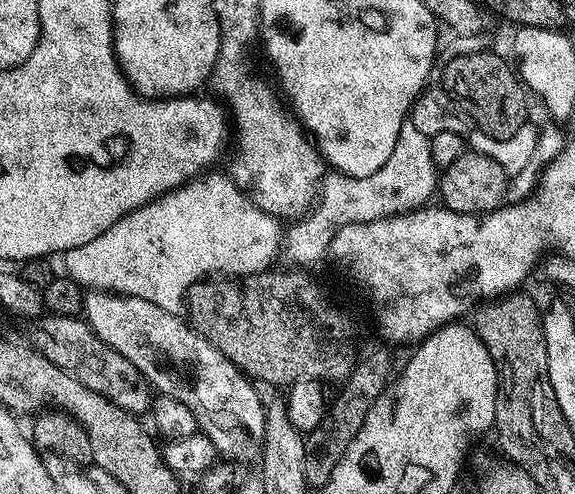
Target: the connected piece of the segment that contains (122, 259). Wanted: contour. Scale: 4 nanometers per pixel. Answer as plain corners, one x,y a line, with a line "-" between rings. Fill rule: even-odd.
225,173
205,175
206,182
202,180
189,180
182,182
181,185
162,193
158,198
153,198
150,202
145,202
140,208
136,208
131,214
124,215
120,220
116,220
116,224
112,224
112,228
108,228
108,232
104,232
100,236
96,236
96,240
88,240
88,244
80,244
80,248
72,248
65,251
66,258
65,273
74,282
77,282
82,288
90,292
109,292
111,294
120,294
127,298
139,298
140,300
148,300
152,304
156,304
160,308
164,308
168,312
178,314
187,301
186,293
191,293
192,288
197,287
198,283
203,281
207,276
218,276
221,270
227,270
230,276
257,276
271,269
270,261
279,255
280,243
284,237
283,231
278,231
280,226
279,219
273,218
270,214
265,214
256,203
250,201
245,194
239,190
238,185
230,179

